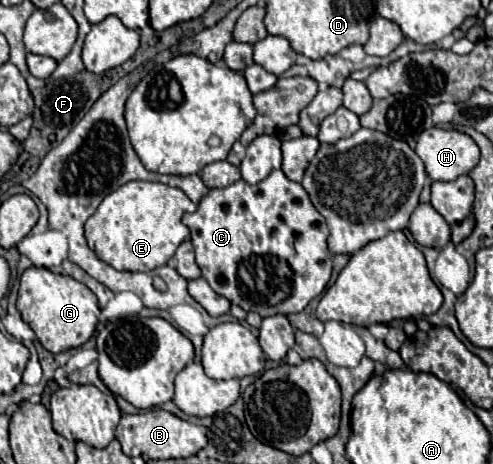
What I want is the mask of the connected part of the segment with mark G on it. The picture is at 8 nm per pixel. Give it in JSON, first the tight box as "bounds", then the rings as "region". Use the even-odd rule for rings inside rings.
{"bounds":[18,266,100,354],"region":[[[30,266],[20,278],[18,290],[18,310],[24,322],[34,330],[38,342],[52,354],[58,354],[68,348],[82,346],[93,336],[100,316],[100,308],[96,304],[94,292],[80,284],[78,280],[62,274],[54,274],[46,268]]]}

